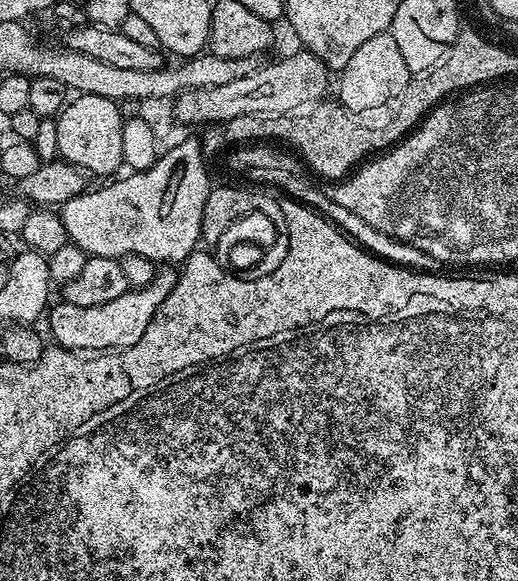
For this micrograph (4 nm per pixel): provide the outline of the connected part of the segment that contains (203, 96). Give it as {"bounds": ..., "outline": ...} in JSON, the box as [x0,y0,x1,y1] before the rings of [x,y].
{"bounds":[174,51,330,127],"outline":[[[307,51],[292,53],[281,61],[261,64],[246,79],[234,79],[234,83],[222,83],[222,87],[198,87],[187,89],[174,98],[176,117],[184,125],[208,127],[213,123],[238,119],[238,115],[255,113],[285,113],[302,107],[302,103],[319,101],[328,89],[330,70],[322,59]]]}

